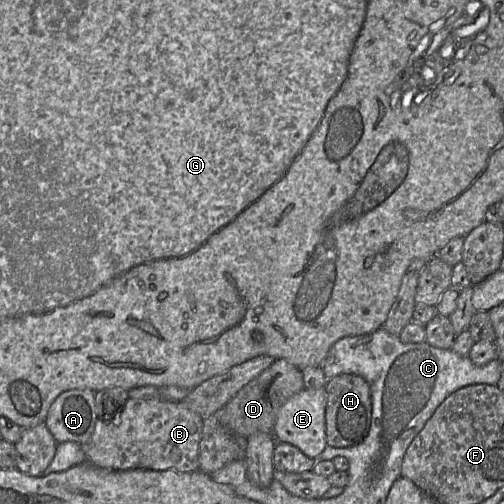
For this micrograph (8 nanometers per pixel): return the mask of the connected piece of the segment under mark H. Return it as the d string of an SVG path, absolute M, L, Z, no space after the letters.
M339 374L329 379L325 389L327 392L325 409L327 445L345 448L361 443L368 434L372 416L371 389L368 382L359 375Z

